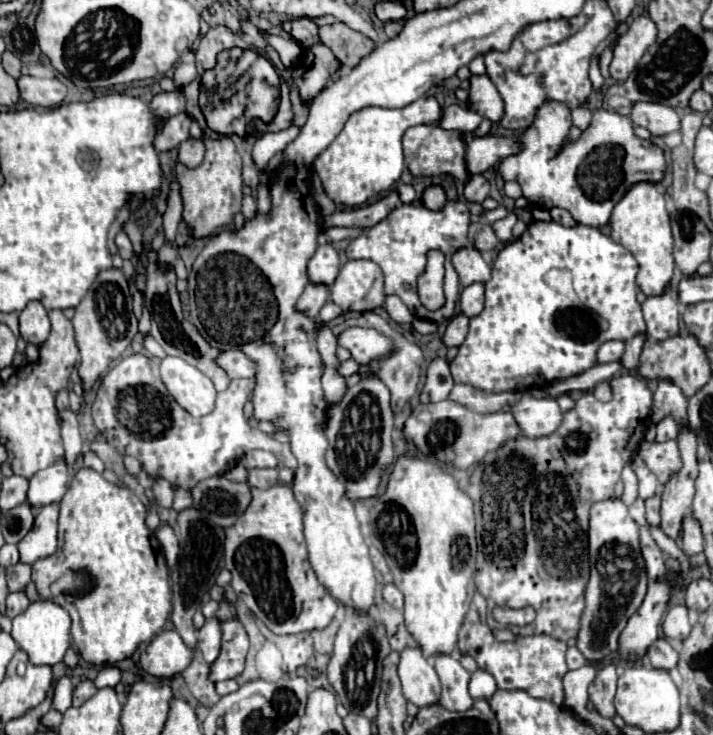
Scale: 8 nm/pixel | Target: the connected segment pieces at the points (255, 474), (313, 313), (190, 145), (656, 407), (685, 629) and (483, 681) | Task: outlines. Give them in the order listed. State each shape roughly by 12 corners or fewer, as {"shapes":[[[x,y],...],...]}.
{"shapes":[[[276,468],[250,470],[248,486],[266,490],[278,484]],[[308,284],[294,308],[314,320],[326,300],[326,286]],[[188,138],[178,148],[178,160],[188,168],[204,160],[204,144]],[[660,380],[652,396],[650,418],[660,422],[672,416],[680,428],[686,426],[682,390]],[[670,606],[662,632],[670,640],[690,634],[686,606]],[[476,670],[470,680],[470,696],[492,698],[496,680],[486,670]]]}

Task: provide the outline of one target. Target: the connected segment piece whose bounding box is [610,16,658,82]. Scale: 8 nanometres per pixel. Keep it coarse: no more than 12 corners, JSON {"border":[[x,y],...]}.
{"border":[[638,16],[614,46],[610,76],[628,78],[658,28]]}

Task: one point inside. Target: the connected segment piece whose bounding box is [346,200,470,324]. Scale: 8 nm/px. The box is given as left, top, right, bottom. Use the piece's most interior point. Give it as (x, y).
(398, 244)

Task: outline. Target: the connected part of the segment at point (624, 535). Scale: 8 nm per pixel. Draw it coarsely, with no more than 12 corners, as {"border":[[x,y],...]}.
{"border":[[622,500],[590,508],[584,658],[616,652],[646,596],[638,524]]}

